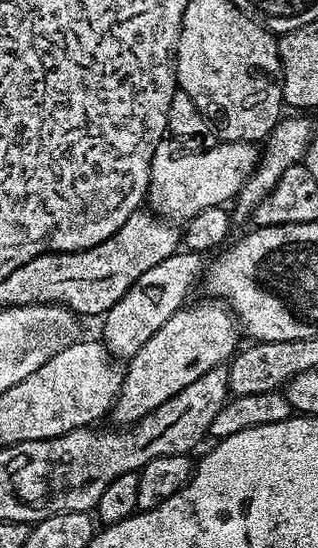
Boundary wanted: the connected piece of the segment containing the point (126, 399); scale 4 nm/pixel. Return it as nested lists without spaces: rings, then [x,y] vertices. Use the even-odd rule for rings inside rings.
[[[213,297],[203,300],[203,303],[191,302],[189,305],[183,305],[179,311],[172,313],[172,317],[168,317],[168,321],[164,321],[164,325],[160,325],[160,329],[156,329],[156,333],[152,333],[152,337],[148,337],[148,341],[144,341],[144,345],[125,364],[122,388],[114,401],[114,406],[108,412],[109,418],[115,419],[115,424],[139,423],[144,417],[148,417],[148,413],[152,413],[152,409],[164,405],[168,397],[176,397],[180,389],[192,385],[196,377],[204,377],[208,369],[223,366],[239,350],[240,327],[235,320],[234,312],[225,303]]]

